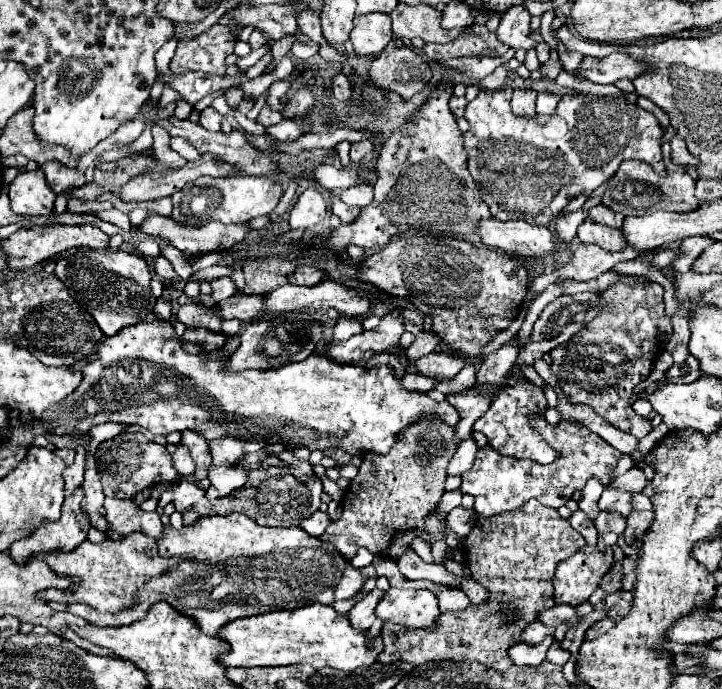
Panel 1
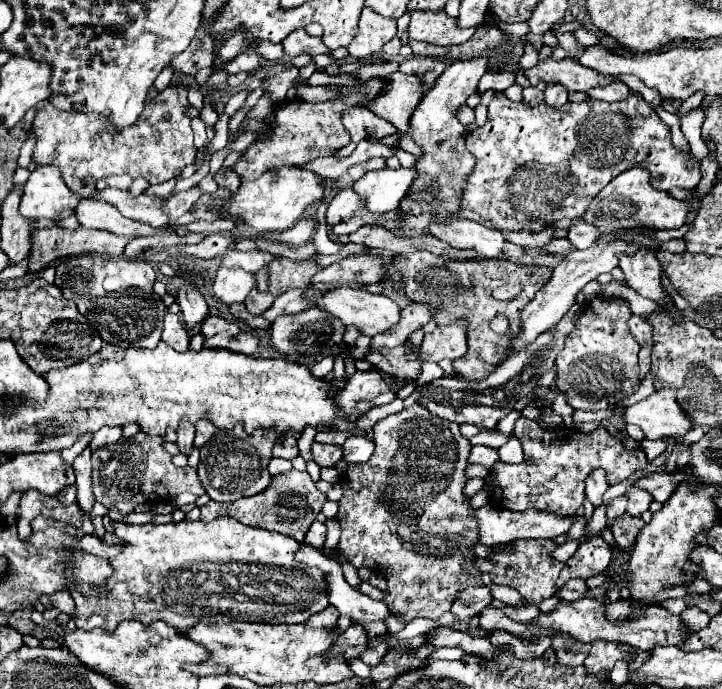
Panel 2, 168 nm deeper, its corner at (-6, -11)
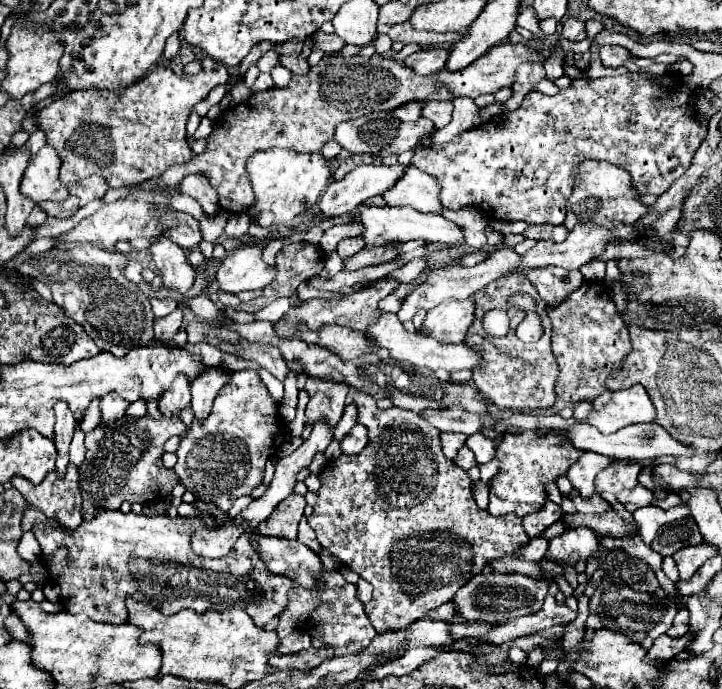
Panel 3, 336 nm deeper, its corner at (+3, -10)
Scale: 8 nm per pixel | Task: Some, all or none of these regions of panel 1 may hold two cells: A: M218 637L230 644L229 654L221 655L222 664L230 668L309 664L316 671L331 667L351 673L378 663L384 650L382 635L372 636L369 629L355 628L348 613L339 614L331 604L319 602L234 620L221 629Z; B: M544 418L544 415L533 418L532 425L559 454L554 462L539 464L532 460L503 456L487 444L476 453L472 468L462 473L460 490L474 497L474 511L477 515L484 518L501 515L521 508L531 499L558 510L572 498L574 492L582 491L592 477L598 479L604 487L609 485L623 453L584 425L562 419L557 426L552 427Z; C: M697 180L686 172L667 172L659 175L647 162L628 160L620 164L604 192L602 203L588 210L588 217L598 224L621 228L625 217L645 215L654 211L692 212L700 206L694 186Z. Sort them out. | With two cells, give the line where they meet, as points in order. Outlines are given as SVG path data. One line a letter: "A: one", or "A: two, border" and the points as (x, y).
A: one
B: one
C: two, border (601, 203), (608, 205), (615, 211), (621, 212), (625, 216)

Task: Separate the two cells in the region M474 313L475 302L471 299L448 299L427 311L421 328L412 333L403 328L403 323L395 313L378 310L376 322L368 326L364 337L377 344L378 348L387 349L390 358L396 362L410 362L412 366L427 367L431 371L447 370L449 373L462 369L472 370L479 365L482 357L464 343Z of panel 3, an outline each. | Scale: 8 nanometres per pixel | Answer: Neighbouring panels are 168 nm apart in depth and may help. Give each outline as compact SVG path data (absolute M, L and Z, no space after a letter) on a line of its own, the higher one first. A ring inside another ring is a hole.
M448 299L427 311L425 322L416 331L443 344L464 343L474 313L475 302L471 299Z
M381 310L377 311L376 322L365 330L364 337L377 344L378 348L387 349L391 354L390 358L396 362L410 362L412 366L427 367L431 371L441 369L451 373L462 369L472 370L479 365L482 357L480 353L467 347L466 343L443 344L418 332L408 332L403 328L403 323L395 313L391 314L391 312L382 312Z

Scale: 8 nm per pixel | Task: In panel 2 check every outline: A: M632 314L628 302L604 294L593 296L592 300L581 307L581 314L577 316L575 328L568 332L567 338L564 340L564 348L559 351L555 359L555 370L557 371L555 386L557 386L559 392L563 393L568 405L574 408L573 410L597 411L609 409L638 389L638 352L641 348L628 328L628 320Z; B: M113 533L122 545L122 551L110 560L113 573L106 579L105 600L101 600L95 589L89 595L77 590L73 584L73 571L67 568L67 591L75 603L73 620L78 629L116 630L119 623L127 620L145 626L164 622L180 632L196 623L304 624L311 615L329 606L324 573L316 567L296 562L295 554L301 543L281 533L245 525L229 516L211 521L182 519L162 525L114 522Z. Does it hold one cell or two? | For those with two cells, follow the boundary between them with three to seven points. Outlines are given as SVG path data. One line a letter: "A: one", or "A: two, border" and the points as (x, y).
A: one
B: one

